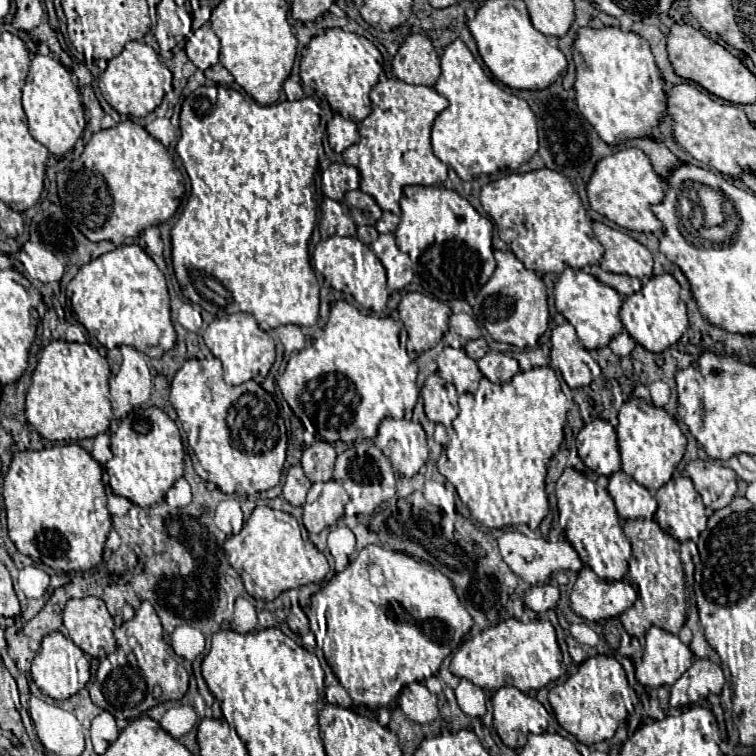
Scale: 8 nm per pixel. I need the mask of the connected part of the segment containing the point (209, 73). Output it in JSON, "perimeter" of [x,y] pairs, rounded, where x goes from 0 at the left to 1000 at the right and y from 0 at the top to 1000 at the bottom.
{"perimeter":[[[292,83],[276,89],[276,91],[271,94],[271,102],[274,102],[276,107],[284,107],[287,112],[306,112],[306,110],[308,110],[308,99],[306,99]]]}

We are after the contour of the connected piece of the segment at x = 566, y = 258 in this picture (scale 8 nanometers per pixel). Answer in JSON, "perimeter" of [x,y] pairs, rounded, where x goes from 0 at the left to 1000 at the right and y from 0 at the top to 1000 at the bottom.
{"perimeter":[[[710,224],[700,229],[676,229],[636,250],[636,271],[655,292],[660,313],[692,345],[697,356],[713,361],[745,361],[750,353],[774,353],[792,348],[798,324],[787,316],[782,290],[745,229]]]}

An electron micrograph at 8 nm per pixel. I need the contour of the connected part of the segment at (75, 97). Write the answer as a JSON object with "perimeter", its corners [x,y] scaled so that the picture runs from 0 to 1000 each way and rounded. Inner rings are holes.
{"perimeter":[[[60,73],[44,75],[36,110],[30,115],[30,144],[38,157],[41,179],[52,189],[57,189],[65,197],[65,202],[73,208],[97,200],[99,187],[110,179],[112,155],[110,155],[110,136],[104,118],[97,110],[91,94],[70,75],[60,75]]]}

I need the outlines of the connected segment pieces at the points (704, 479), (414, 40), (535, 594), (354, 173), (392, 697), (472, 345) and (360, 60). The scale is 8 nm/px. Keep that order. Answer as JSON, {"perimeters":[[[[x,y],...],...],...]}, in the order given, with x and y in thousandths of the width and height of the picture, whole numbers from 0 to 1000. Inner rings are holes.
{"perimeters":[[[[911,610],[906,626],[914,631],[922,652],[930,657],[933,671],[948,676],[967,665],[975,652],[975,628],[970,620],[956,618],[951,610]]],[[[554,44],[541,46],[520,75],[520,97],[536,110],[575,112],[583,99],[583,89],[570,54]]],[[[705,774],[702,779],[694,782],[694,790],[692,790],[694,800],[700,806],[705,806],[708,811],[718,811],[718,808],[726,808],[726,806],[734,806],[737,803],[737,795],[739,795],[739,779],[731,776],[731,774]]],[[[438,216],[426,228],[426,253],[430,261],[452,266],[456,255],[475,250],[475,226],[459,216]]],[[[485,721],[467,745],[462,745],[451,758],[443,758],[433,774],[411,790],[409,804],[410,832],[423,857],[431,854],[429,865],[437,874],[440,890],[459,911],[467,930],[488,938],[522,938],[528,933],[525,925],[530,911],[546,901],[560,901],[578,893],[586,872],[610,853],[626,827],[626,816],[610,800],[591,761],[578,755],[565,742],[549,739],[530,729],[507,726],[504,721]],[[491,745],[507,755],[509,771],[504,776],[496,776],[488,769]]],[[[634,446],[634,448],[626,448],[626,451],[620,451],[618,456],[615,456],[615,464],[618,464],[618,470],[623,472],[623,475],[636,475],[642,467],[644,467],[644,451],[639,448],[639,446]]],[[[430,38],[417,46],[403,65],[398,78],[398,107],[417,120],[425,120],[438,144],[454,155],[464,155],[467,160],[480,160],[491,149],[491,115],[499,110],[504,97],[504,70],[501,65],[483,49],[472,44],[459,44],[454,38]]]]}

